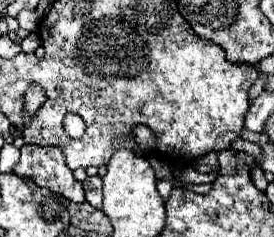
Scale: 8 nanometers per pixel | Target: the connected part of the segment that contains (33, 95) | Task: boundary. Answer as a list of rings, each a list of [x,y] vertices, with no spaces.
[[[30,87],[28,89],[28,93],[26,93],[26,117],[30,117],[30,115],[34,115],[38,109],[40,109],[40,105],[44,103],[44,91],[40,89],[40,87]]]

